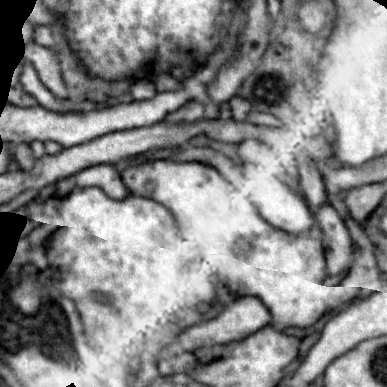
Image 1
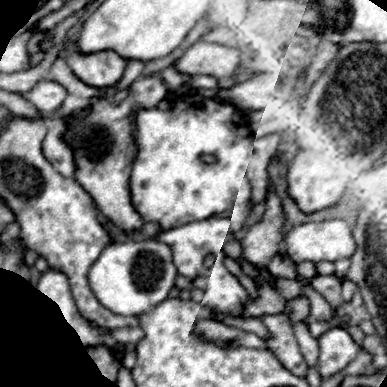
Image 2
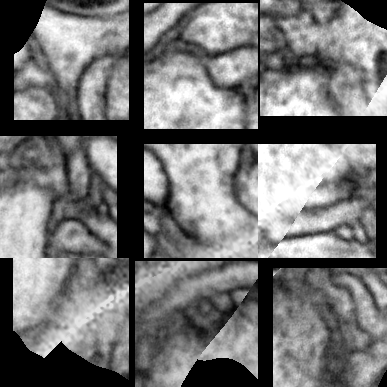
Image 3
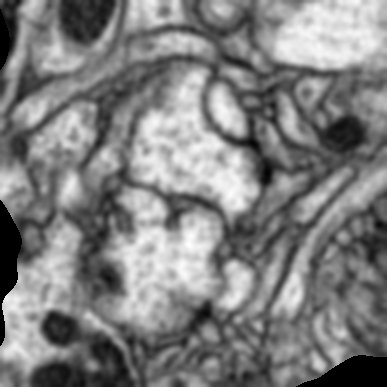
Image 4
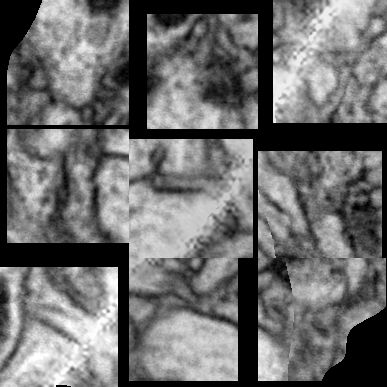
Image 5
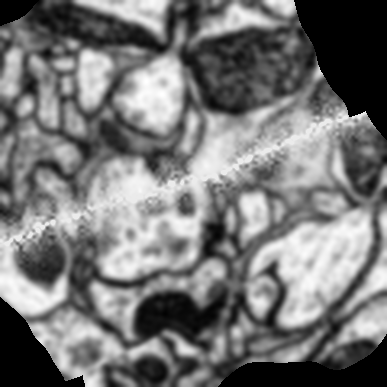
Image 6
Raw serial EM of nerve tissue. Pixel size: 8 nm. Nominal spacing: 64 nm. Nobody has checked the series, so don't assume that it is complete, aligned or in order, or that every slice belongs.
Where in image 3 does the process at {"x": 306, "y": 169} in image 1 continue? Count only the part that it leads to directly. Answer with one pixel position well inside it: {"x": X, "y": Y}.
{"x": 78, "y": 170}

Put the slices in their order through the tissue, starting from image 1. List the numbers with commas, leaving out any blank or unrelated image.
1, 3, 4, 5, 2, 6

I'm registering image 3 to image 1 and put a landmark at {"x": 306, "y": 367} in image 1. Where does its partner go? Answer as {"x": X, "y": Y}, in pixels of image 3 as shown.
{"x": 181, "y": 8}

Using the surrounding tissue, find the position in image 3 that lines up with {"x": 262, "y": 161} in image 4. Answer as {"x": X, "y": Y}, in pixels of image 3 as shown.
{"x": 178, "y": 224}

